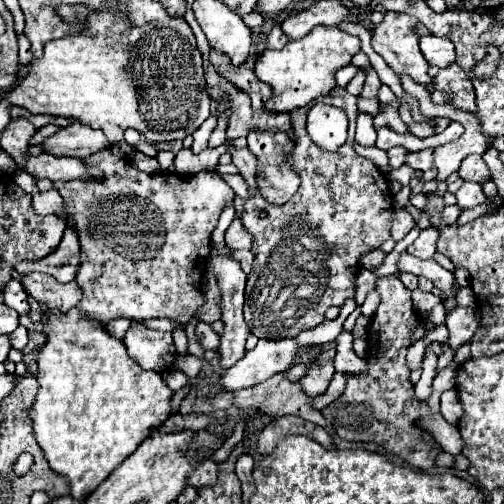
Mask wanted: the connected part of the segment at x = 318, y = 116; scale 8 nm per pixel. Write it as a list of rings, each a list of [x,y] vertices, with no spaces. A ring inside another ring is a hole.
[[[316,103],[308,113],[307,132],[319,148],[335,152],[347,140],[347,115],[337,107]]]

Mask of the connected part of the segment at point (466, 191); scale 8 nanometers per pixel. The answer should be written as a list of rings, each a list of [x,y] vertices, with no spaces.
[[[463,182],[463,186],[457,190],[455,196],[457,196],[457,204],[463,210],[473,208],[473,206],[477,206],[477,204],[481,204],[481,202],[487,200],[481,184],[477,184],[477,182]]]

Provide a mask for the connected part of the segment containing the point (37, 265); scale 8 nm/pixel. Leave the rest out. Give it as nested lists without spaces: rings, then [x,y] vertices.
[[[67,228],[63,234],[63,240],[59,242],[57,250],[41,260],[23,260],[13,266],[19,274],[25,272],[45,272],[59,282],[71,282],[75,278],[75,272],[79,268],[79,240],[77,232],[73,228]]]

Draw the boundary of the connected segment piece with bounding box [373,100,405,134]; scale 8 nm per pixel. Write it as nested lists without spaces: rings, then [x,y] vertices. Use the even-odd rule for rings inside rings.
[[[397,100],[397,102],[389,104],[389,106],[383,106],[383,112],[381,112],[379,116],[375,116],[375,118],[373,118],[373,126],[375,126],[375,130],[383,128],[385,124],[391,124],[391,128],[393,128],[395,132],[399,132],[399,134],[403,134],[403,132],[405,132],[405,124],[403,124],[401,116],[397,114],[399,104],[401,104],[401,102]]]

